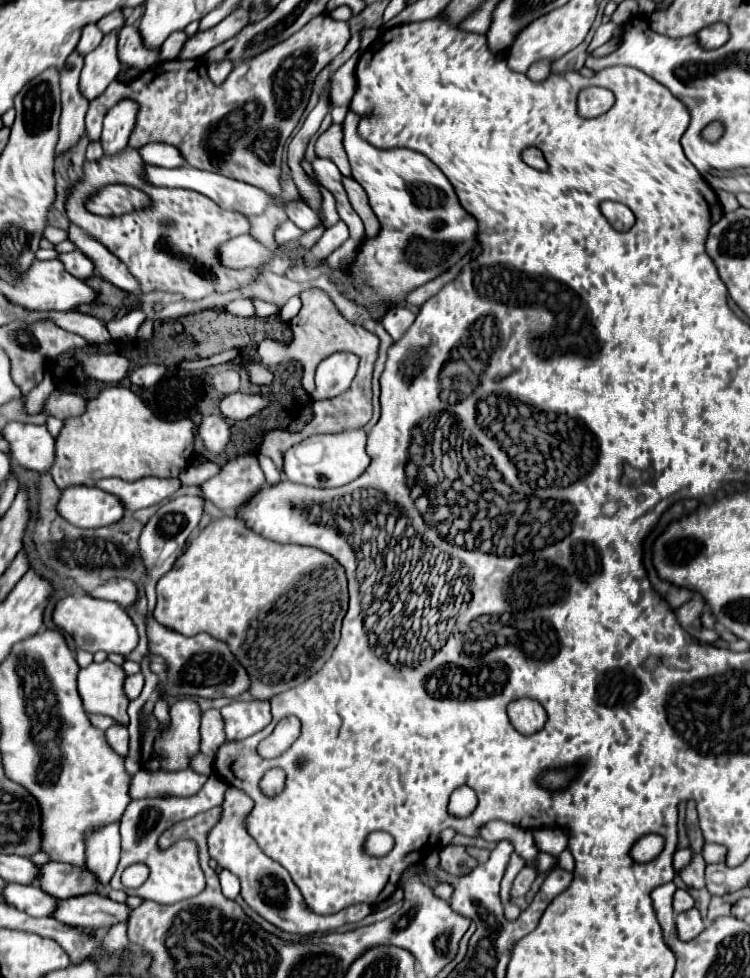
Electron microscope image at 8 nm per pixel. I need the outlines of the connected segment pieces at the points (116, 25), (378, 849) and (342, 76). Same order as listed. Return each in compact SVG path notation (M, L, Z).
M115 10L115 12L107 14L107 16L103 16L103 20L99 20L97 26L103 30L103 34L107 34L107 32L119 32L119 28L125 26L125 16L123 16L121 10Z
M371 832L363 848L367 854L383 854L383 832Z
M353 54L327 82L327 88L331 88L331 108L335 106L349 106L349 100L355 92L355 66L357 66L359 54Z

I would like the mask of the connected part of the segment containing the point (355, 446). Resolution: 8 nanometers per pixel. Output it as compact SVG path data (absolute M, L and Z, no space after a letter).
M351 428L347 432L311 436L285 452L283 474L287 480L291 480L295 484L311 486L311 488L345 486L351 480L357 480L371 464L371 458L367 456L367 450L365 450L365 444L367 444L367 432L363 428Z

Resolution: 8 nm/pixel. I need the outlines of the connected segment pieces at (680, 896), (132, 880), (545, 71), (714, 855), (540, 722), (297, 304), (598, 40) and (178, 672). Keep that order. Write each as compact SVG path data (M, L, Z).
M677 890L675 892L675 898L673 898L673 910L675 914L683 912L683 910L689 910L693 906L693 896L689 894L689 890Z
M136 863L128 866L121 875L124 887L137 888L147 880L149 869L145 864Z
M537 62L537 64L533 64L533 66L527 70L527 78L539 82L539 80L543 80L543 78L549 76L549 68L551 68L549 62Z
M703 844L703 858L705 862L725 862L725 848L723 846L717 846L717 844Z
M529 698L515 700L509 704L507 712L509 712L511 724L521 734L533 734L533 732L541 730L547 722L547 714L537 700L529 700Z
M293 296L283 308L281 308L281 320L285 320L285 322L289 322L297 312L299 312L299 308L301 308L301 298L299 296Z
M605 24L599 26L597 32L595 32L595 36L593 36L593 40L591 40L591 44L589 44L587 52L590 54L595 48L603 46L605 42L609 42L611 40L611 34L613 34L613 26L605 26Z
M147 620L147 636L149 636L149 650L165 658L169 666L167 684L161 686L165 696L201 696L201 698L221 698L229 696L235 698L243 692L249 692L251 678L247 676L245 668L235 660L235 654L223 644L215 640L211 634L197 634L197 636L183 636L175 630L161 626L155 620Z

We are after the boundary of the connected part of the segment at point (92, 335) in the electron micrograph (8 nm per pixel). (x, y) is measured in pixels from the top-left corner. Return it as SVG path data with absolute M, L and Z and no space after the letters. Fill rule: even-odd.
M69 310L69 312L49 312L49 318L59 328L83 336L89 344L103 344L111 340L105 324L95 316L89 316L77 310Z

